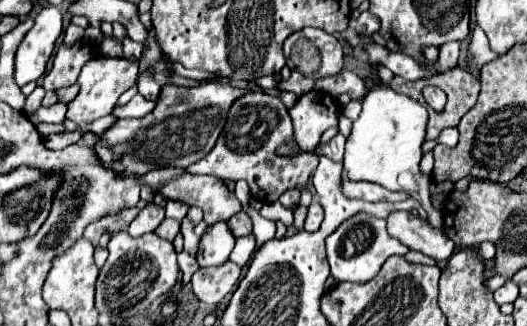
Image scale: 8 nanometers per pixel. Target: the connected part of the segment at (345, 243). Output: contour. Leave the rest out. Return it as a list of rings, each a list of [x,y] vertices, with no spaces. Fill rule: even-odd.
[[[359,213],[347,221],[343,221],[335,233],[331,233],[325,240],[326,255],[331,265],[331,275],[335,281],[353,281],[353,283],[367,283],[373,279],[381,265],[391,255],[405,255],[409,249],[395,241],[387,233],[387,221],[373,217],[369,213]]]

